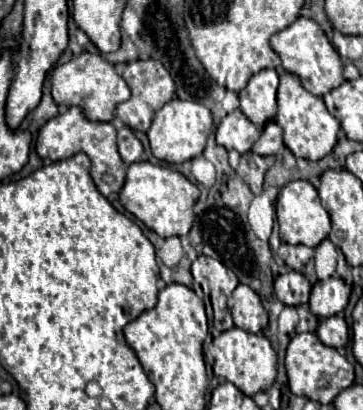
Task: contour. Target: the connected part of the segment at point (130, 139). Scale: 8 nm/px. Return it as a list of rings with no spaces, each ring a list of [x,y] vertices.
[[[127,126],[117,130],[117,146],[119,146],[119,154],[121,154],[121,160],[123,160],[125,166],[139,162],[141,156],[143,156],[141,142],[135,138],[133,130],[127,128]]]

